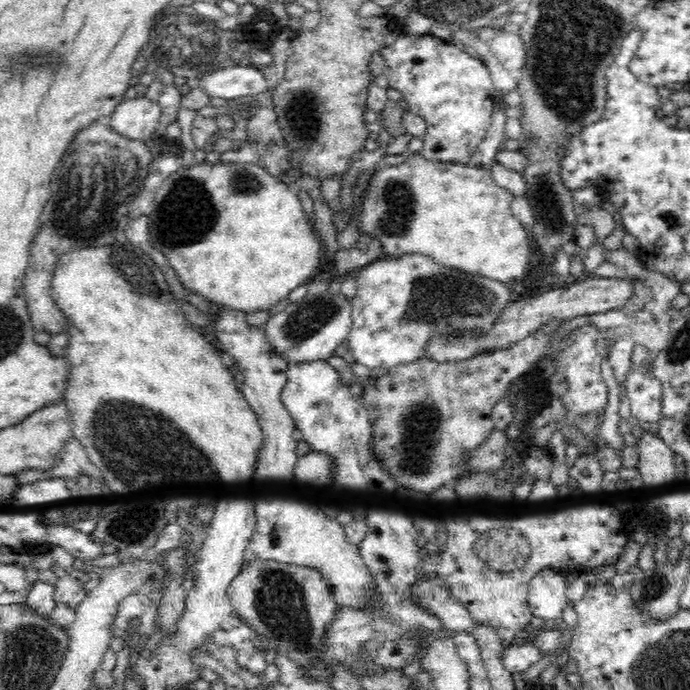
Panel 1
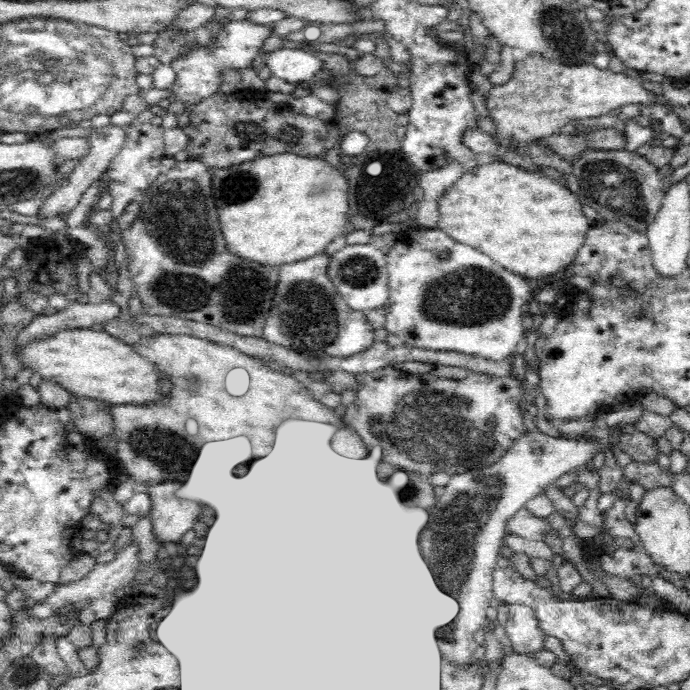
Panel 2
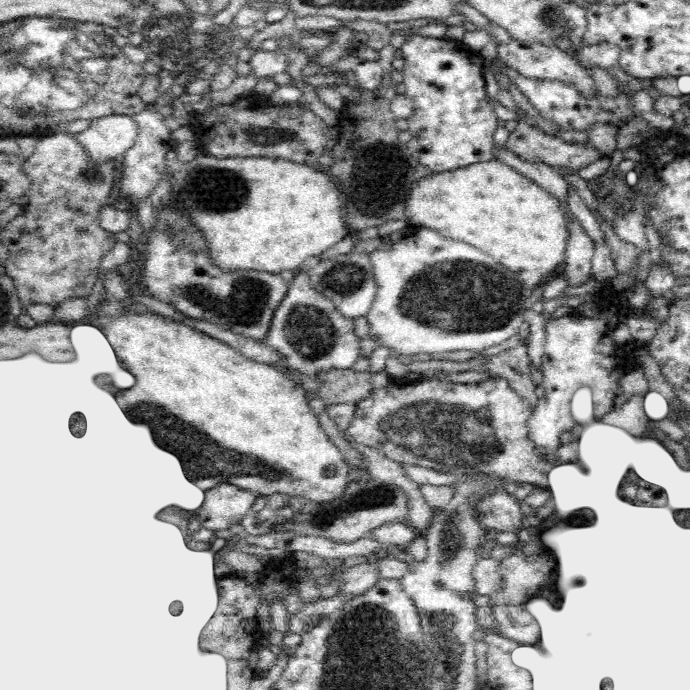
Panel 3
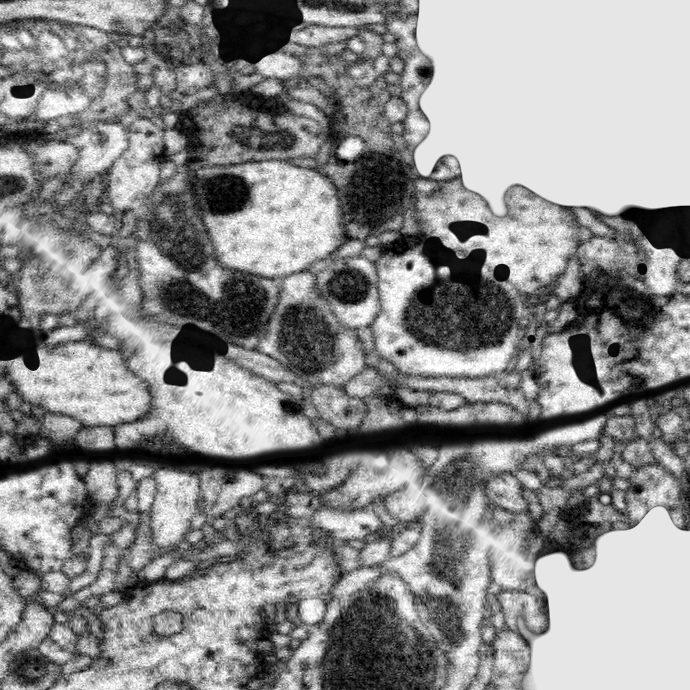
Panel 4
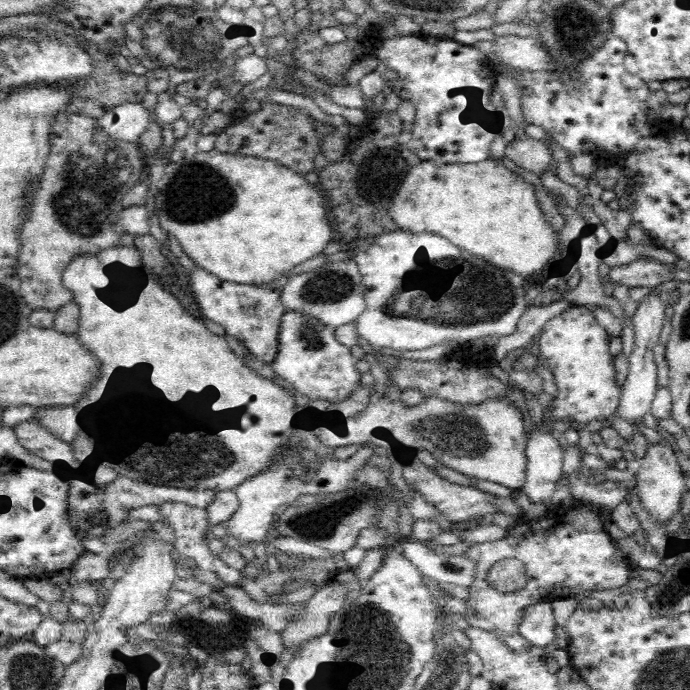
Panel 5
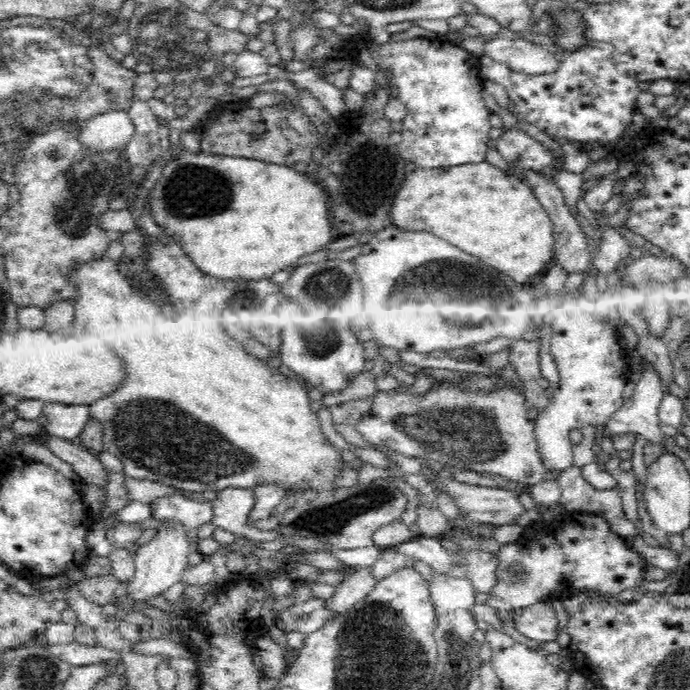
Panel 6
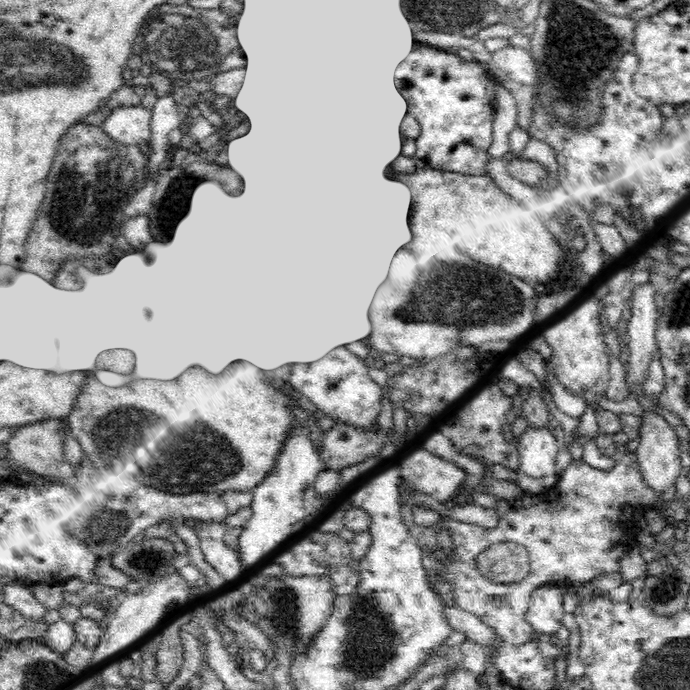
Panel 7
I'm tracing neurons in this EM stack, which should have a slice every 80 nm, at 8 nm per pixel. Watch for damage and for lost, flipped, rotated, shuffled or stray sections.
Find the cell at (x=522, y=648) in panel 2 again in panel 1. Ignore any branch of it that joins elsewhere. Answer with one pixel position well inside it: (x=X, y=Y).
(x=547, y=594)

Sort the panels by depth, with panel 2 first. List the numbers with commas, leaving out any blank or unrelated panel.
2, 4, 3, 6, 5, 7, 1

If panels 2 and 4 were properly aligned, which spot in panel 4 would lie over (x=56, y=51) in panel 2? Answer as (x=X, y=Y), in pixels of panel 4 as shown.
(x=52, y=54)

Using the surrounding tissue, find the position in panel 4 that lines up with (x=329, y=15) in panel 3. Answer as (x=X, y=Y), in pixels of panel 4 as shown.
(x=324, y=17)

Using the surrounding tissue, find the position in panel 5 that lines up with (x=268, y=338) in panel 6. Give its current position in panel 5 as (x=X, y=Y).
(x=260, y=341)

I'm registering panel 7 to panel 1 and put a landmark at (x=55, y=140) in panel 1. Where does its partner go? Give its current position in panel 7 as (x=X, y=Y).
(x=53, y=139)

